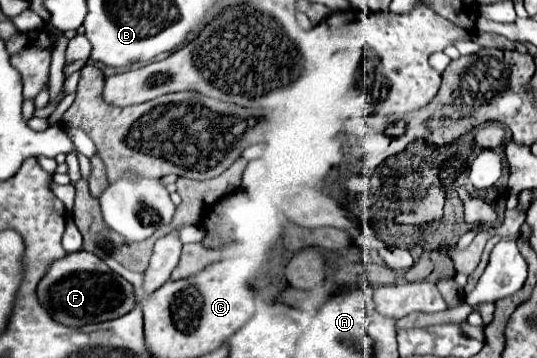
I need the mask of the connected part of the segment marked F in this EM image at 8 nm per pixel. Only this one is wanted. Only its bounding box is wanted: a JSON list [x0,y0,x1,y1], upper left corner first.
[36,251,134,327]

